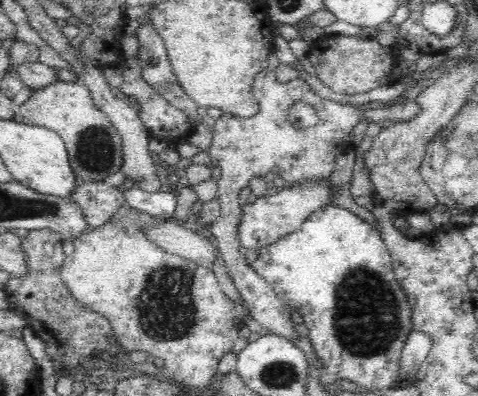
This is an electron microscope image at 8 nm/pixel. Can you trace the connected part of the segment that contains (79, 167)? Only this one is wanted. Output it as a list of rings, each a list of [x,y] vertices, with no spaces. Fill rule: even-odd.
[[[57,79],[56,82],[39,87],[38,90],[31,92],[30,97],[19,107],[18,112],[22,116],[24,124],[42,126],[62,137],[68,149],[70,164],[79,181],[104,180],[122,168],[123,148],[120,133],[114,128],[112,121],[95,106],[90,89],[79,80],[64,82]]]

